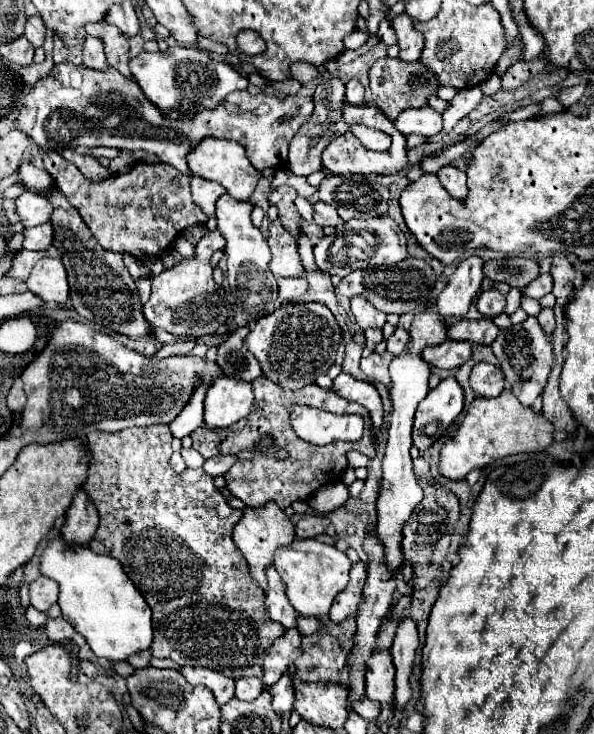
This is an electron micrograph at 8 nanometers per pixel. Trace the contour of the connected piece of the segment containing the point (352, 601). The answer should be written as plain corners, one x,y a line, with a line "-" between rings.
363,561
353,563
351,573
349,573
349,583
347,583
347,587
335,597
335,601
333,601
333,605
331,605
331,611
329,611
329,617
331,617
335,623
341,623
347,615
357,613
357,605
359,605
361,599
363,599
365,579
367,579
365,563
363,563

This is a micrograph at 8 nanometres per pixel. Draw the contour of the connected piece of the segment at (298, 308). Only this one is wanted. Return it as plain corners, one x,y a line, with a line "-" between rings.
287,303
275,313
259,319
247,335
247,349
259,361
263,375
283,389
301,389
315,383
335,363
341,327
333,313
321,303

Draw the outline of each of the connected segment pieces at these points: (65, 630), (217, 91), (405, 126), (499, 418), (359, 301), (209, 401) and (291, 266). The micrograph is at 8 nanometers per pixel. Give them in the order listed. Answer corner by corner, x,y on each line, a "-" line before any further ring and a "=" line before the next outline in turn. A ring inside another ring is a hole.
59,617
59,619
49,619
47,621
45,633
49,635
49,639
53,643
65,643
65,641
69,641
73,637
75,629
71,627
71,623
67,623
63,617
=
169,47
157,53
139,53
129,61
131,77
139,83
145,97
167,115
177,109
179,115
197,115
203,109
219,107
225,97
237,89
247,89
247,79
241,77
229,63
211,61
203,49
197,47
-
209,73
213,73
209,77
=
419,107
419,109
407,109
403,111
395,121
395,127
403,135
419,133
419,135
437,135
443,127
441,113
437,113
431,107
=
505,389
499,399
483,399
477,397
459,429
453,441
447,441
441,447
439,453
439,473
447,479
459,481
465,479
469,471
473,469
485,469
493,465
497,459
503,459
507,455
519,455
519,453
543,453
553,441
553,425
543,417
533,413
531,407
523,407
515,395
511,395
511,389
=
355,295
351,299
351,311
357,319
357,323
367,329
367,327
383,327
385,325
385,313
375,309
365,297
361,295
=
217,379
205,395
205,427
225,429
245,419
253,402
252,385
247,385
247,381
=
279,219
271,221
269,225
269,247
273,253
273,259
269,263
269,269
275,277
301,277
303,265
297,251
295,237
283,227

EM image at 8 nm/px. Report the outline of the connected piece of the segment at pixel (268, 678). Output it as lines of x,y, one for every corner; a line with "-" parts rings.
287,629
283,637
275,639
275,643
267,649
261,663
263,685
273,685
275,681
279,681
279,677
295,663
295,659
299,657
299,643
301,643
301,635
295,629

